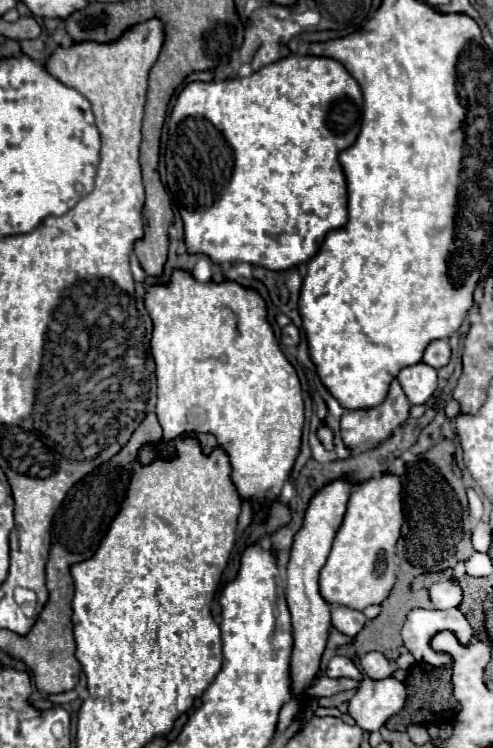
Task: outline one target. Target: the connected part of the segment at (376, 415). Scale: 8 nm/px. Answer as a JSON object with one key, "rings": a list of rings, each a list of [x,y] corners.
{"rings":[[[397,380],[391,382],[383,404],[369,410],[351,410],[341,418],[341,436],[349,448],[367,440],[381,440],[395,432],[409,416],[409,400]]]}

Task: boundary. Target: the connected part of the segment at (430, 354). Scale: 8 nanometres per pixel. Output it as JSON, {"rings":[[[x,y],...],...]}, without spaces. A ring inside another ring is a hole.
{"rings":[[[433,340],[427,348],[425,348],[425,354],[423,354],[423,362],[433,366],[433,368],[441,368],[449,362],[449,356],[451,356],[451,348],[445,340]]]}

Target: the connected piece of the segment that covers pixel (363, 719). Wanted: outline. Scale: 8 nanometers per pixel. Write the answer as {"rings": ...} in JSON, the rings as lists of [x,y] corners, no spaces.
{"rings":[[[361,670],[361,684],[355,696],[349,700],[349,714],[355,718],[357,726],[367,732],[379,730],[387,718],[397,714],[405,704],[405,684],[393,676],[383,680],[373,680]]]}

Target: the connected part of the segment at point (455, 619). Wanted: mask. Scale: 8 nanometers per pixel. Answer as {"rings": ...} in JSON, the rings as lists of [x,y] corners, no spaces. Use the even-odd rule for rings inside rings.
{"rings":[[[457,608],[411,610],[403,628],[401,628],[401,636],[403,636],[407,650],[415,656],[415,660],[427,662],[431,666],[447,666],[447,664],[451,664],[449,654],[435,652],[431,648],[431,638],[441,630],[451,630],[463,646],[469,644],[469,640],[473,636],[473,630],[471,630],[467,618]]]}

